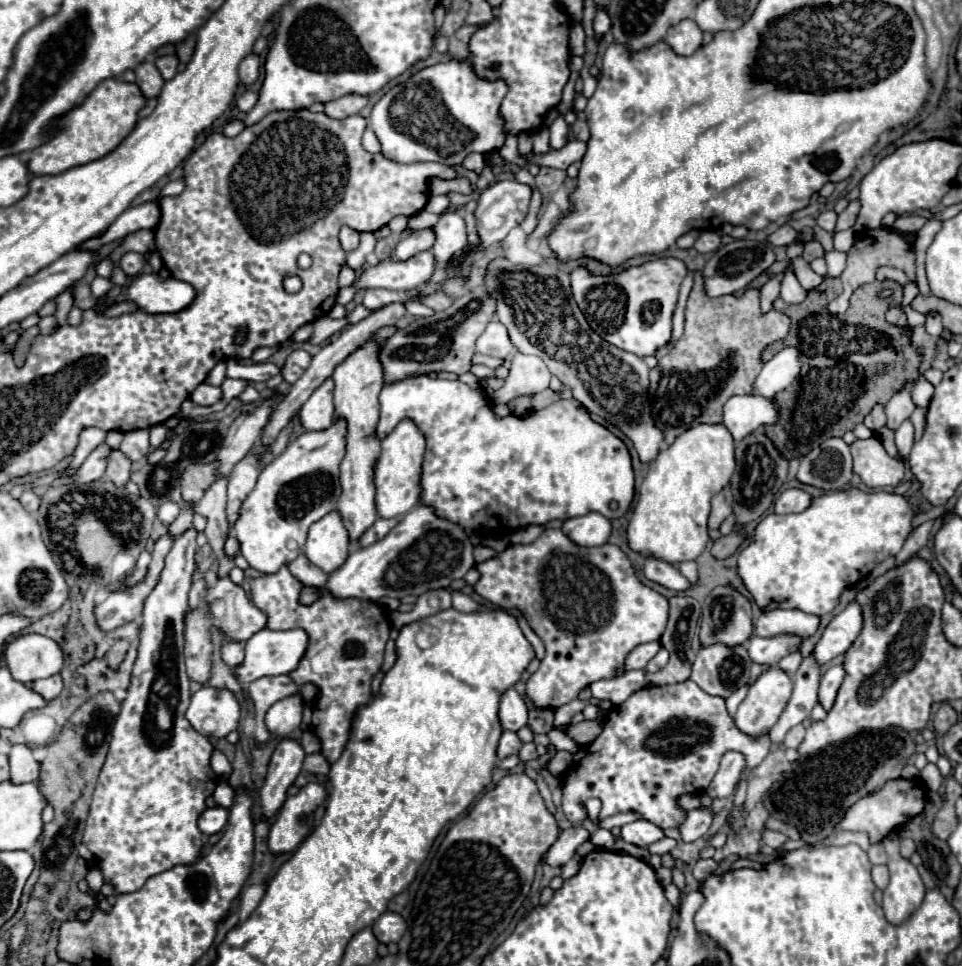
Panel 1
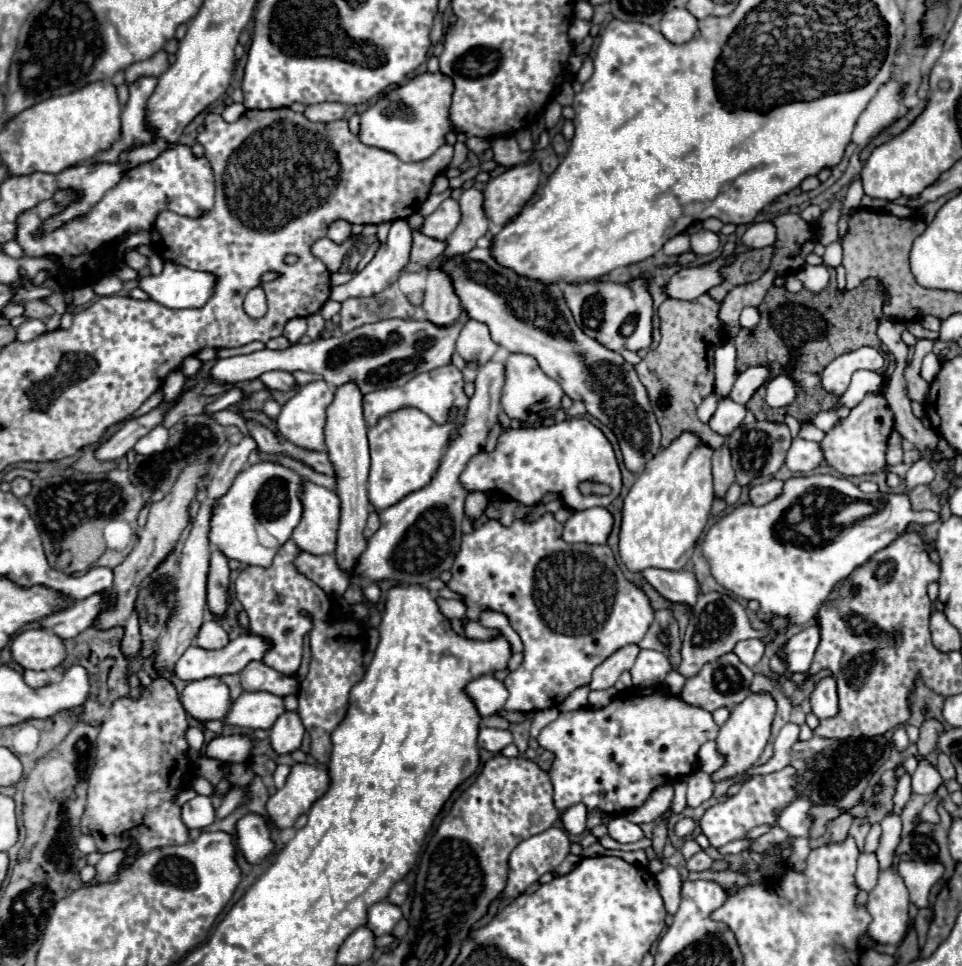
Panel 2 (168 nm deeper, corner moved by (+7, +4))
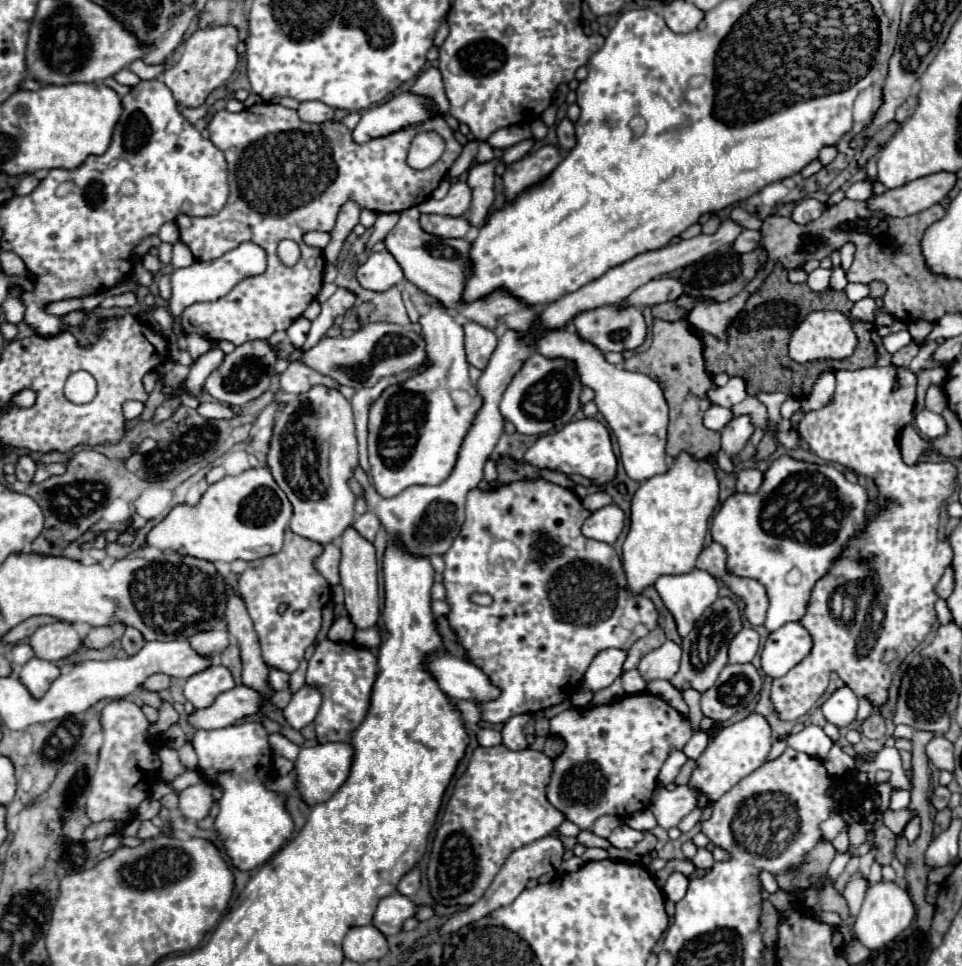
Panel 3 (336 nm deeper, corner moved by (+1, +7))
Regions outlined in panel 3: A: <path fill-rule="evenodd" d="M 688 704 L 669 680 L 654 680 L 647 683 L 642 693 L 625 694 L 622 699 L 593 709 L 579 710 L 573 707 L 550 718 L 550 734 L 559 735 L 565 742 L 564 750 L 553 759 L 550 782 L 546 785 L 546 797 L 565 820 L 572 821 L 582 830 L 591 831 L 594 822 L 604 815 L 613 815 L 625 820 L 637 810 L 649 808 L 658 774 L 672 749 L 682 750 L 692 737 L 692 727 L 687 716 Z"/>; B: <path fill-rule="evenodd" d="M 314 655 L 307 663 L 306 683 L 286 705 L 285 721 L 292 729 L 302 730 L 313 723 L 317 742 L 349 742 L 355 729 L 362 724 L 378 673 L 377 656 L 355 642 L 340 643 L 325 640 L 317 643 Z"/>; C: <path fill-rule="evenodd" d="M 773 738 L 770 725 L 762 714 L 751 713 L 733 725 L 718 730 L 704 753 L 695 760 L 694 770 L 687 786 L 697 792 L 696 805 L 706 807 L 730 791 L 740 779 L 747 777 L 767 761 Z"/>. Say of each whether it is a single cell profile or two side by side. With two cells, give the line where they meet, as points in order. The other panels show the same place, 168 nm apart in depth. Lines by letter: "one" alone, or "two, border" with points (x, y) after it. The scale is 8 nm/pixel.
A: two, border (646, 691), (656, 694), (686, 717)
B: two, border (306, 683), (315, 684), (322, 695), (322, 700), (313, 718), (313, 722)
C: one

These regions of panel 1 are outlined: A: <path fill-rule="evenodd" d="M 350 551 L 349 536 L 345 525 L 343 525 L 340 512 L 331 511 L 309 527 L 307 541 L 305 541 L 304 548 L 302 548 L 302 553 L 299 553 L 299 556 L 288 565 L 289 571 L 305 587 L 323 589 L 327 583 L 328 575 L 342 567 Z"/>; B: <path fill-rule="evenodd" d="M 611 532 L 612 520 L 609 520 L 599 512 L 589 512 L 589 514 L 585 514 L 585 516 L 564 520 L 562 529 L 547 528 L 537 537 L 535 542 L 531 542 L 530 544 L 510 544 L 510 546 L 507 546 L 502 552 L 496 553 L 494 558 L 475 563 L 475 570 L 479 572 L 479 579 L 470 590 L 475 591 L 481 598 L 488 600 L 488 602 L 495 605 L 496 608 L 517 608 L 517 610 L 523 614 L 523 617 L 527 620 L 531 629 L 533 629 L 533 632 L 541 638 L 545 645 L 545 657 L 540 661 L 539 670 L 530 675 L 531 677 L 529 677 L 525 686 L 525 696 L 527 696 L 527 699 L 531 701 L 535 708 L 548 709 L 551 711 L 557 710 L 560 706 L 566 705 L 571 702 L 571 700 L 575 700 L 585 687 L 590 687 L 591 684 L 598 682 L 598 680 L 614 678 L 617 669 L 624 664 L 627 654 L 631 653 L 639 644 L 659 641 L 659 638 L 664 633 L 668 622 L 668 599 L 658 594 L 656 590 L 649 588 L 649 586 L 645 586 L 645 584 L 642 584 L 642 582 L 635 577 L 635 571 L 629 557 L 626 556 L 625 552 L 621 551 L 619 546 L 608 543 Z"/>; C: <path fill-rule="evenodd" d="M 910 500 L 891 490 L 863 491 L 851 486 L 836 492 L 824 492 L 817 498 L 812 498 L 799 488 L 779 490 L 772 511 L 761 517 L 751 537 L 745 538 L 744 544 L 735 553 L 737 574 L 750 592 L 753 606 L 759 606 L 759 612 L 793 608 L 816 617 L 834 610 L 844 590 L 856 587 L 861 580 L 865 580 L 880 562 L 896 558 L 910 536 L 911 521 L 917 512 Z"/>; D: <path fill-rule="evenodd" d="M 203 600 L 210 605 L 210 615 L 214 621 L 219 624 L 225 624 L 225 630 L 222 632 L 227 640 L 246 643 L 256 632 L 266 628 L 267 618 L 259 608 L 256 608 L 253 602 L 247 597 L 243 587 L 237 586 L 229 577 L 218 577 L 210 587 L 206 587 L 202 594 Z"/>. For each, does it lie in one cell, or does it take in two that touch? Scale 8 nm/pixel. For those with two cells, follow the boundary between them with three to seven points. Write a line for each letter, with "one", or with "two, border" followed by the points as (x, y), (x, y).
A: two, border (302, 553), (315, 565), (328, 574)
B: two, border (562, 529), (572, 541), (579, 545), (590, 547), (607, 543)
C: two, border (812, 498), (801, 511), (783, 514), (772, 511)
D: one

